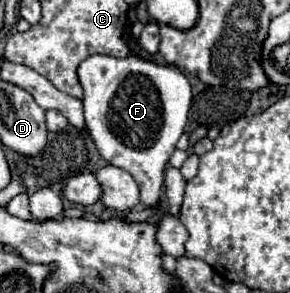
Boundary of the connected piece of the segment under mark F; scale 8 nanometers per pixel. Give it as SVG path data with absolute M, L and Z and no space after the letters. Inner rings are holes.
M94 54L78 66L78 80L84 90L82 106L84 106L86 128L92 134L96 148L110 164L128 170L140 186L140 202L144 206L154 206L162 192L166 164L188 120L188 110L192 102L192 86L186 80L184 72L178 70L176 66L156 64L150 60L142 60L138 56L114 58L106 54Z

